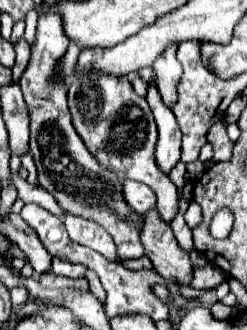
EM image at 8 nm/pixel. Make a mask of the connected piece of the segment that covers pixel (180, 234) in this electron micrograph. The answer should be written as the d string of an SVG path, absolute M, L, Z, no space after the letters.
M179 195L179 211L177 211L177 217L171 221L171 229L173 229L173 233L175 233L175 239L179 241L179 245L181 245L185 251L195 251L195 249L193 249L191 229L187 226L187 223L185 223L185 219L183 219L187 207L189 207L189 201L187 201L183 195Z

